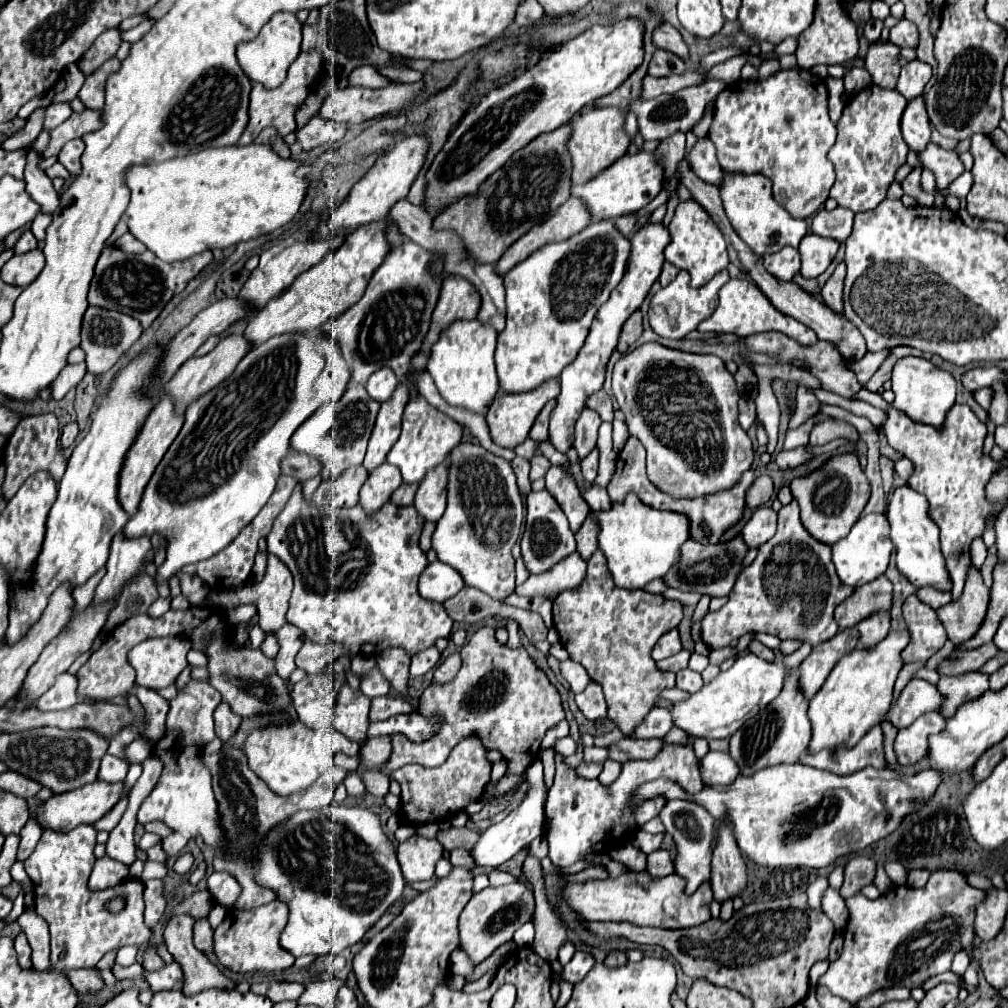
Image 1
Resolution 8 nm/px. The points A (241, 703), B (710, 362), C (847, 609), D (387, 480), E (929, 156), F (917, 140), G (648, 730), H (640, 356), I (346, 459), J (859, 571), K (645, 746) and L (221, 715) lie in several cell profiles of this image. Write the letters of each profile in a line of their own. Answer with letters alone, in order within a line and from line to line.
A
B H
C
D
E
F
G
I
J
K
L

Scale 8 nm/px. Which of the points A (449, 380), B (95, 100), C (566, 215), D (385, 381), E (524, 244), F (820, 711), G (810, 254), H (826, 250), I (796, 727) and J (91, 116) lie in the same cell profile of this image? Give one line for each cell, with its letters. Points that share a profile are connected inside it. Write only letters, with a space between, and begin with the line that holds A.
A
B
C E
D
F
G H
I
J

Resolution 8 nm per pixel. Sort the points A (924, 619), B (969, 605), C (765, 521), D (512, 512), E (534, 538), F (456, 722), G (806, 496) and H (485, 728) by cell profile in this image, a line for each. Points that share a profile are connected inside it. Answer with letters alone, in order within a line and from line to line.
A
B
C
D
E
F H
G

